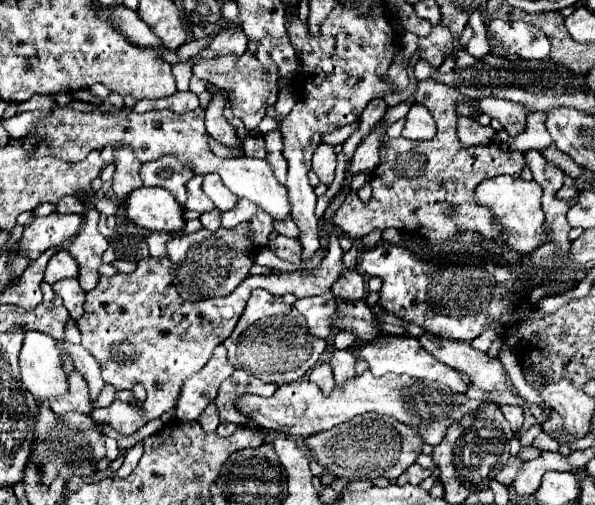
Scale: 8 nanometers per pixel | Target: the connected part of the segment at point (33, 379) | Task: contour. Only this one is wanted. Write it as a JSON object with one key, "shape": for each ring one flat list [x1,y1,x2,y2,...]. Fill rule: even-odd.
{"shape":[[27,331,19,353,21,381,41,403,67,393,67,377,55,339,45,333]]}

